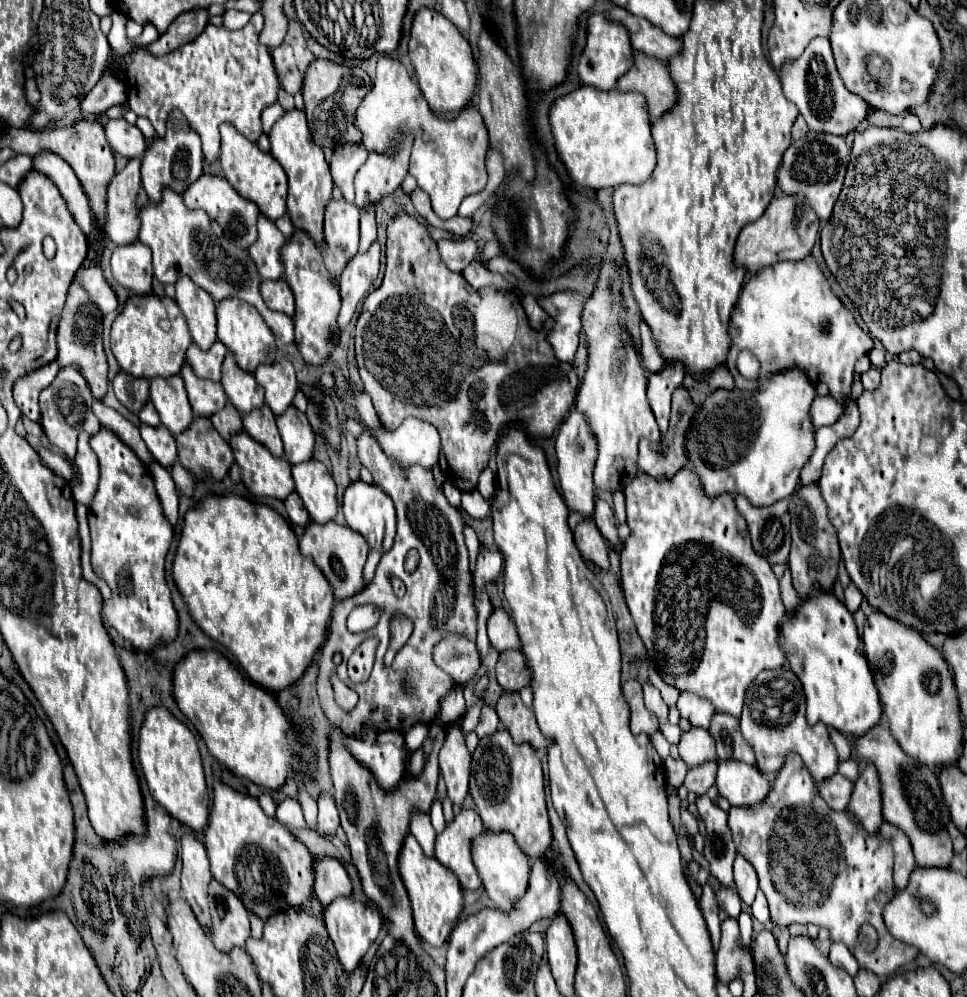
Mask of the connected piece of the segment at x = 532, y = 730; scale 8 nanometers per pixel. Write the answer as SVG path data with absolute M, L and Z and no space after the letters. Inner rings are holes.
M504 691L496 703L496 713L514 743L530 743L534 749L546 749L546 739L540 733L532 709L524 707L516 693Z

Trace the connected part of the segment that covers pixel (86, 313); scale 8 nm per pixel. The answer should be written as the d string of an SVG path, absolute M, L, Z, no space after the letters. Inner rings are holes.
M76 281L72 283L72 287L68 291L68 299L66 299L56 335L58 335L60 367L76 365L80 369L80 373L84 375L84 379L88 381L94 397L96 399L104 397L106 387L108 387L108 363L106 363L106 355L102 349L102 315Z

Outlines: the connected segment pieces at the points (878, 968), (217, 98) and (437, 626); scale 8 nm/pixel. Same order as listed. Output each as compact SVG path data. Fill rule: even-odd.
M794 753L786 755L784 765L778 771L778 777L774 779L770 793L764 801L752 807L730 807L728 825L732 831L736 851L746 861L750 861L758 873L760 889L768 899L770 917L776 925L788 927L794 923L800 923L800 925L814 923L818 927L828 929L830 939L834 943L844 943L856 957L858 965L866 971L876 973L880 979L886 979L886 971L898 971L898 967L910 963L918 955L918 951L912 945L894 939L882 921L882 909L896 893L896 887L892 881L892 845L880 835L866 833L860 827L860 823L850 817L848 811L838 813L830 809L818 795L816 783L812 775L806 771L800 755L794 755ZM786 809L790 809L790 813L796 813L796 819L788 821L784 817ZM864 923L870 923L872 927L876 927L880 935L878 947L870 955L866 955L856 945L858 929Z
M254 13L244 29L226 31L224 27L208 25L198 39L168 55L154 57L146 51L134 53L132 65L126 73L130 109L136 115L148 117L156 129L156 135L164 135L168 113L172 109L180 109L190 127L200 135L202 151L208 163L218 157L218 127L222 121L228 121L250 141L256 142L262 135L260 113L266 105L276 103L276 93L280 87L270 49L262 47L258 41L262 25L264 17Z
M340 367L334 369L334 379L336 379L336 389L340 393L340 403L342 403L346 415L364 427L362 435L358 437L358 459L372 473L374 483L380 485L386 491L386 495L394 501L396 517L398 517L398 531L396 531L392 549L382 555L378 567L376 567L374 581L358 595L354 595L350 599L342 599L334 605L332 615L338 615L338 623L336 623L338 651L344 655L344 661L340 667L334 669L334 663L332 663L334 651L328 649L322 653L320 675L318 675L318 695L320 695L320 703L322 703L322 709L328 717L328 721L332 725L342 727L342 731L346 735L358 735L358 731L362 731L368 723L376 731L404 733L416 723L432 723L436 717L440 699L452 687L452 681L448 679L448 675L442 669L438 669L432 659L434 643L438 643L438 639L444 639L450 633L462 635L466 639L476 639L474 581L472 581L472 573L470 573L470 565L468 565L468 551L466 551L464 535L462 535L464 521L462 521L462 515L446 501L444 493L436 487L436 483L432 479L432 471L414 467L404 475L398 467L394 467L394 463L382 451L378 439L368 431L368 425L364 421L360 421L360 417L356 415L354 395L348 391L348 379L344 377ZM410 549L418 549L418 553L420 553L420 565L418 565L416 573L404 571L404 553L408 553ZM390 575L396 575L404 581L404 585L406 585L404 599L396 599L396 595L392 593L392 587L384 585L384 583L388 583ZM366 603L384 607L384 615L380 617L380 623L368 633L350 633L346 627L346 619L348 619L350 611L354 607L366 605ZM396 615L410 619L414 623L414 631L412 631L410 639L406 641L406 645L402 649L398 649L394 663L390 667L384 667L382 659L390 647L390 625ZM370 637L378 637L378 641L380 641L376 647L374 669L372 669L368 681L354 683L348 677L346 661L354 653L358 643L364 643ZM332 675L336 675L340 681L344 681L348 687L352 687L360 695L358 705L350 713L342 711L336 705L334 689L332 689L332 681L330 681ZM404 679L408 679L416 687L416 689L412 689L412 693L406 693L402 689Z

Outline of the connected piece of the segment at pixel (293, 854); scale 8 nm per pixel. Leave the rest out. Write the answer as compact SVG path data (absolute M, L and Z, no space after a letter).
M214 783L214 799L212 799L212 811L208 825L204 829L204 843L210 857L212 877L218 879L228 889L234 889L244 899L248 911L254 911L258 917L268 919L268 915L276 911L284 911L286 907L304 909L308 903L308 897L312 895L312 853L302 845L288 829L274 817L268 817L258 801L250 795L238 793L226 783Z

